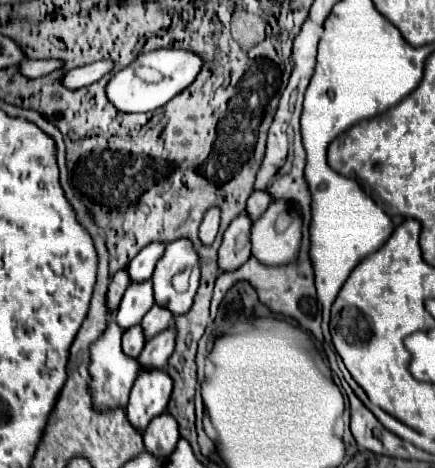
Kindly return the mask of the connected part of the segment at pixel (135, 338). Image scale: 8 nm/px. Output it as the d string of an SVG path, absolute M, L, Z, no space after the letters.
M140 326L128 328L128 332L124 332L124 336L122 336L124 354L136 360L142 348L144 348L144 334L140 334Z

